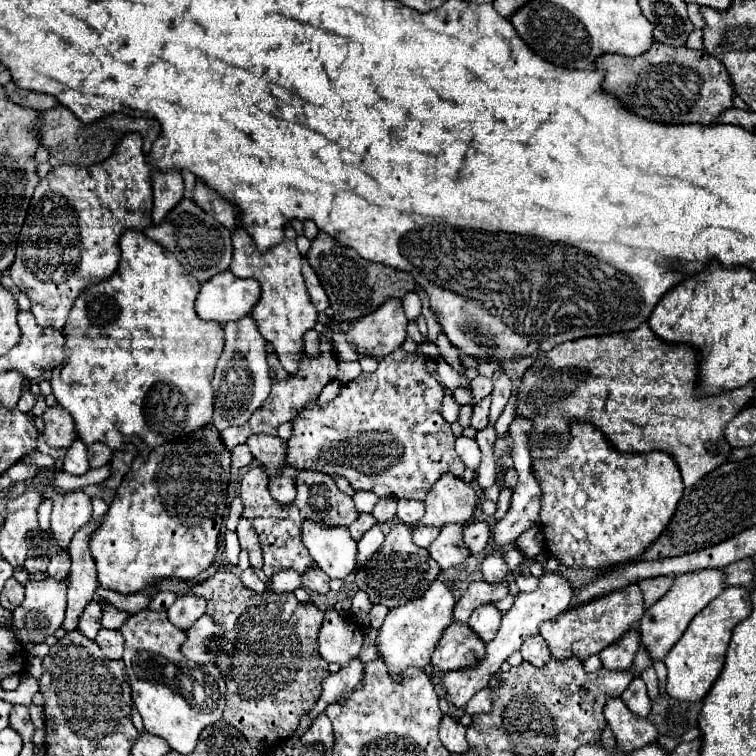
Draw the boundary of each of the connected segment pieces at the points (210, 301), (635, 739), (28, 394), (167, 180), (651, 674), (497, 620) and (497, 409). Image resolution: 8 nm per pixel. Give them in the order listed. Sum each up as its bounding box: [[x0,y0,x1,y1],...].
[[195,272,261,324],[603,698,657,752],[17,390,37,412],[153,170,183,224],[641,668,659,700],[469,604,501,644],[489,372,511,424]]

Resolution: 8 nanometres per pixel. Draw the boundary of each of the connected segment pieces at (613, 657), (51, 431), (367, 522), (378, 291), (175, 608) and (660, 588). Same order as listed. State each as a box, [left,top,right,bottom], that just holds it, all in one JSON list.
[[599,630,639,670],[43,406,77,450],[349,514,375,542],[307,246,417,322],[167,594,205,630],[639,576,675,608]]

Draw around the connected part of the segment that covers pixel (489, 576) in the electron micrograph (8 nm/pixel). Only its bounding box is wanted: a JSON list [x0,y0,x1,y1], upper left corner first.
[481,550,509,584]

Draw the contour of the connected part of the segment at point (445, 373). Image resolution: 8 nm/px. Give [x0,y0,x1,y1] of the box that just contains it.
[437,358,463,388]

